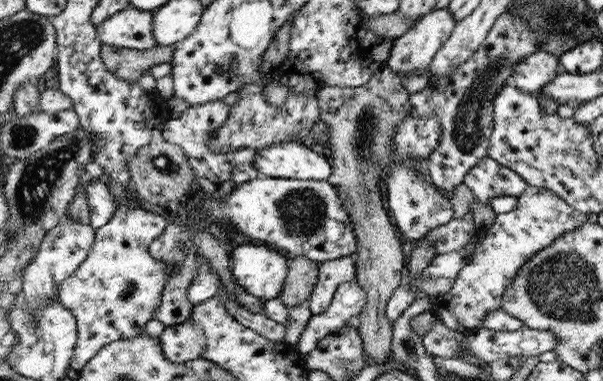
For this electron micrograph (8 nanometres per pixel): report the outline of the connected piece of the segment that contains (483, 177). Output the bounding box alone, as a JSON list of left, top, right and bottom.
[463,156,529,204]

